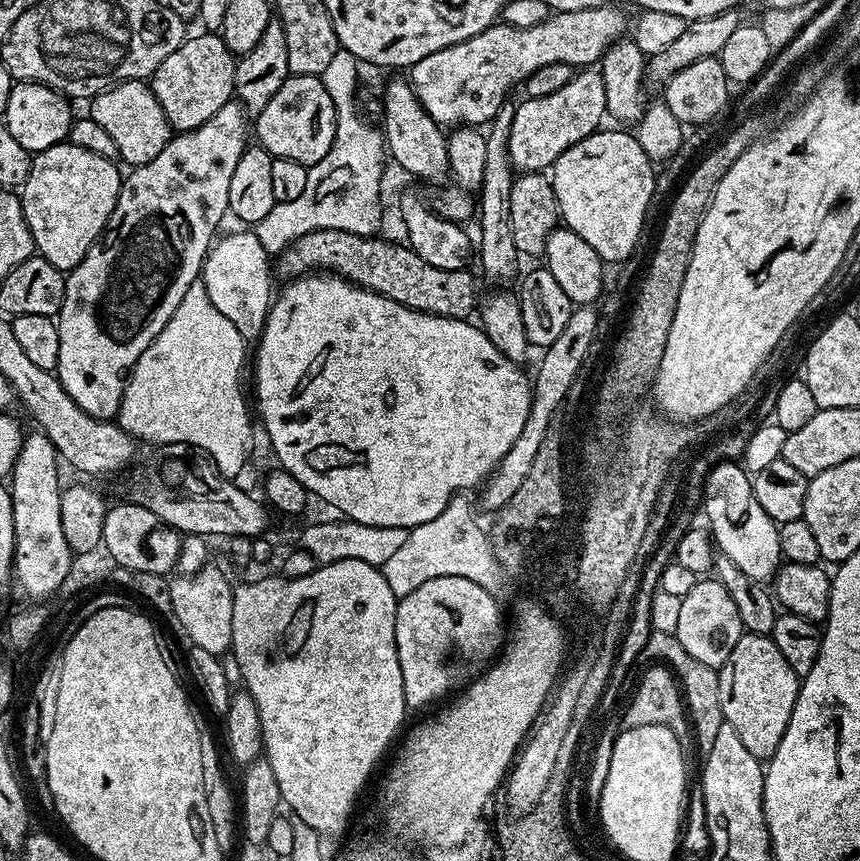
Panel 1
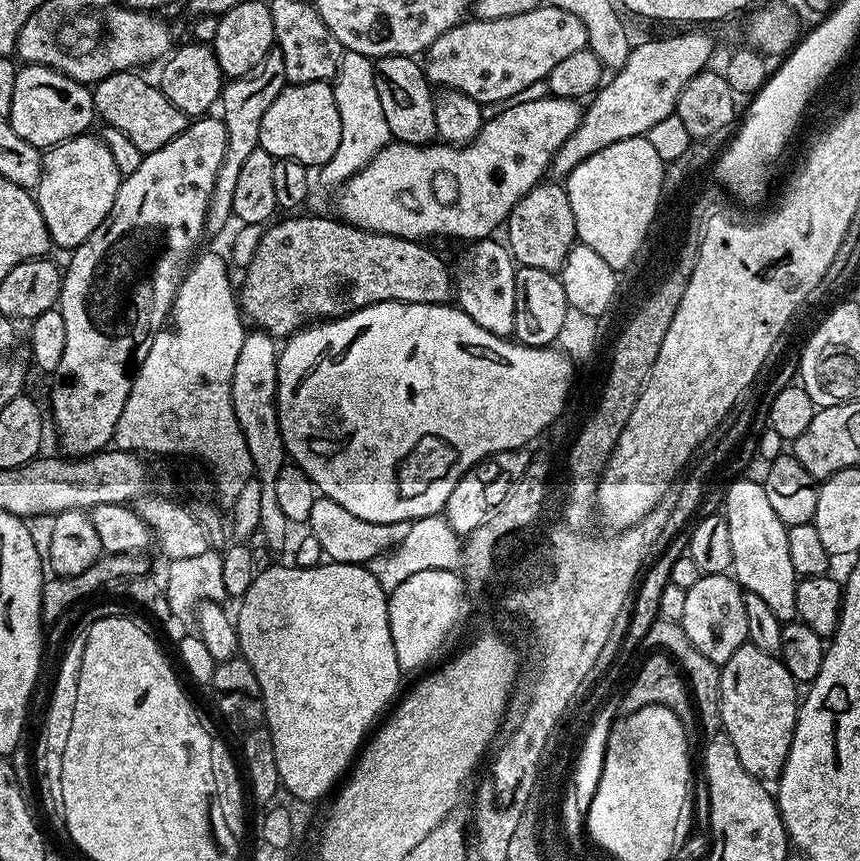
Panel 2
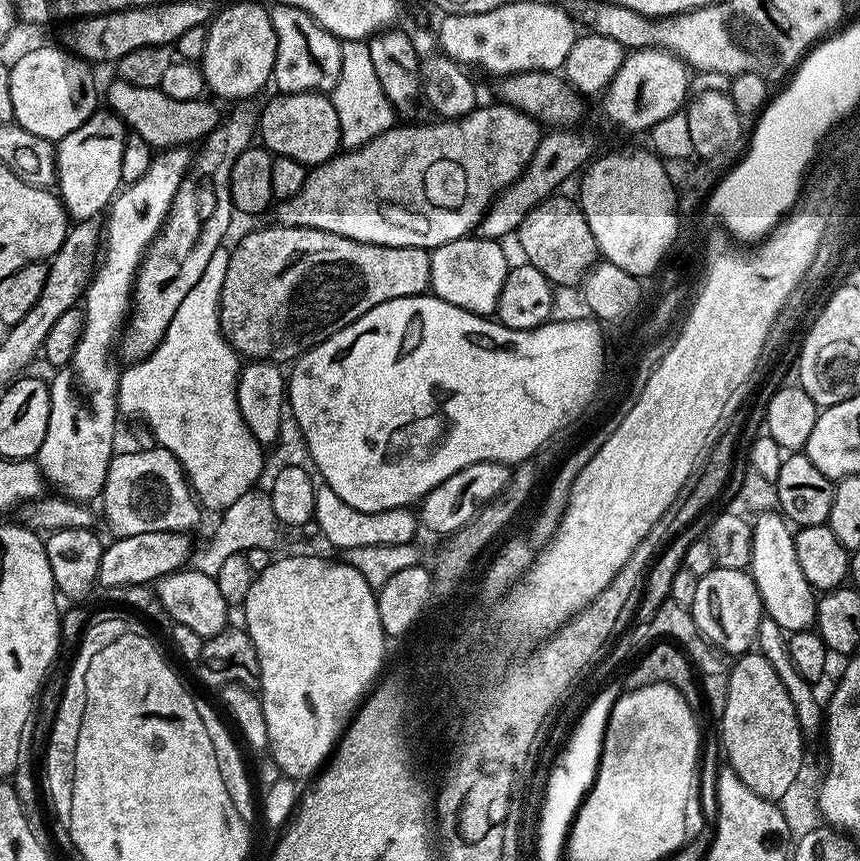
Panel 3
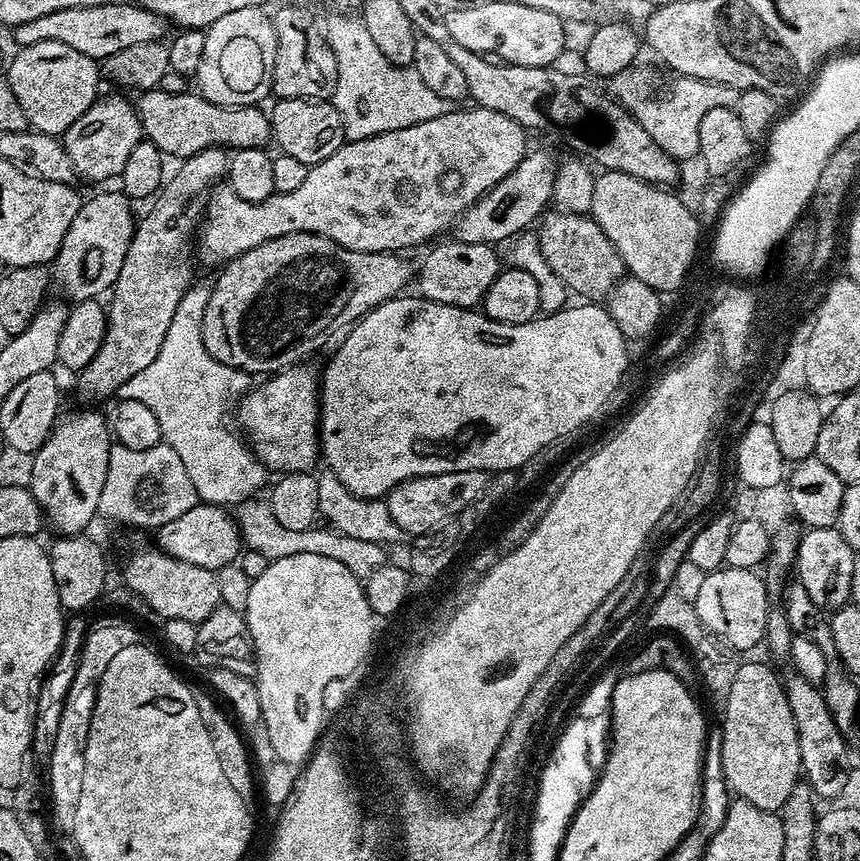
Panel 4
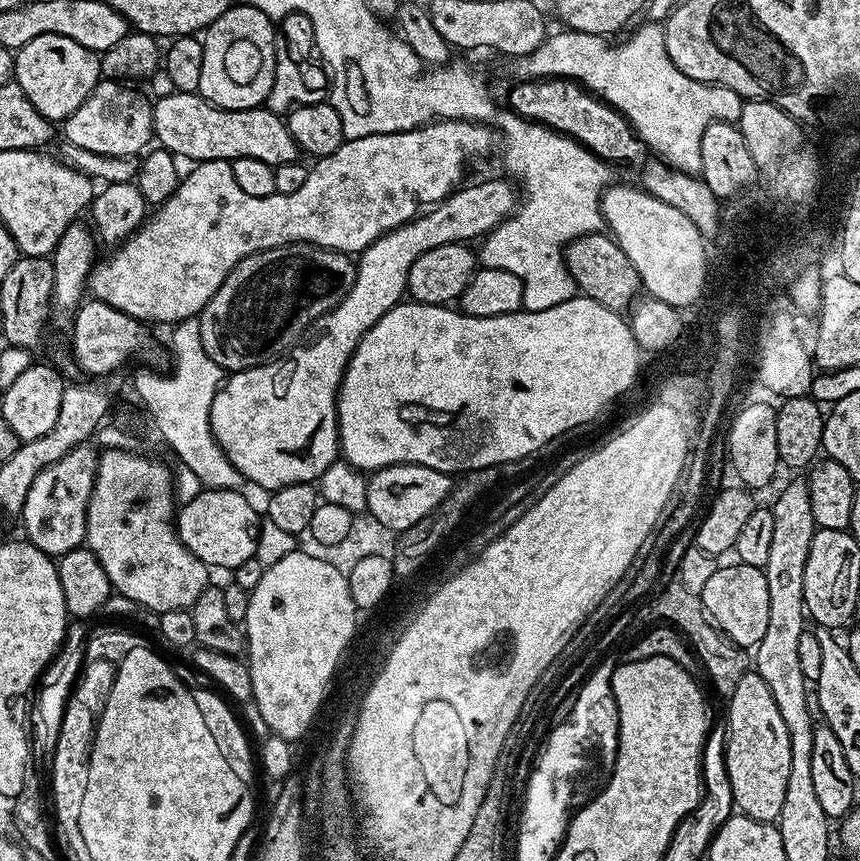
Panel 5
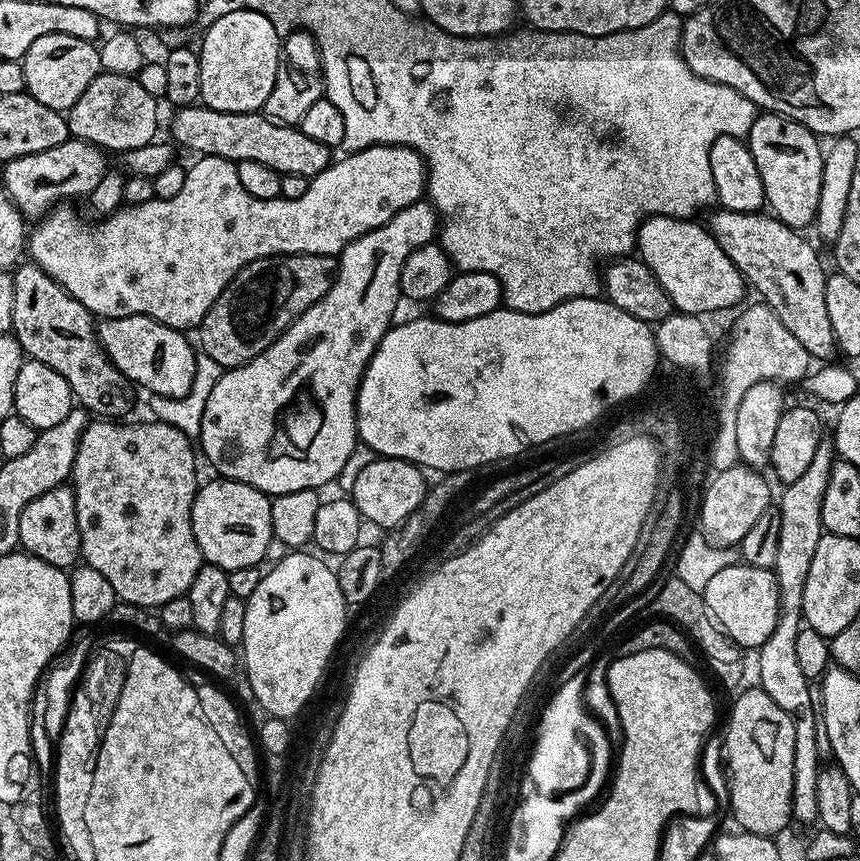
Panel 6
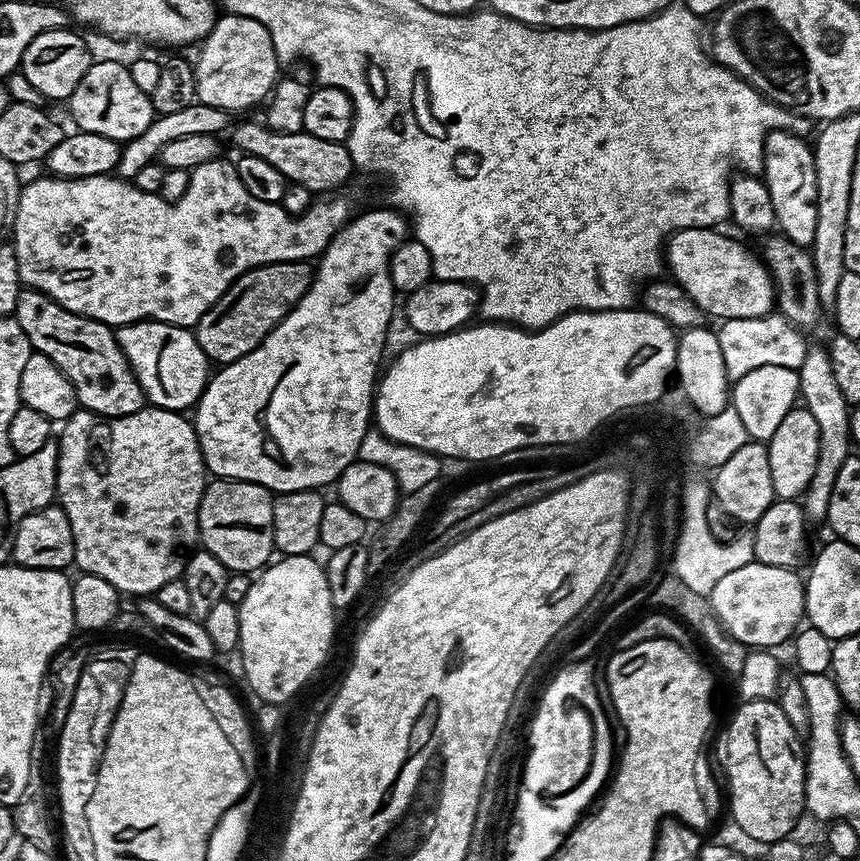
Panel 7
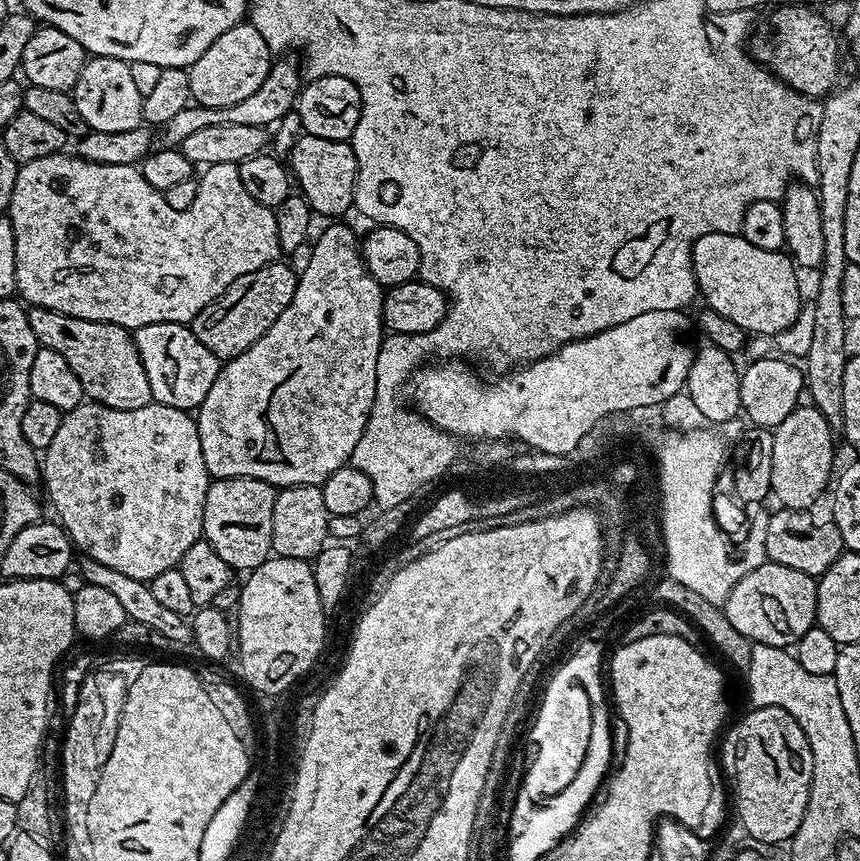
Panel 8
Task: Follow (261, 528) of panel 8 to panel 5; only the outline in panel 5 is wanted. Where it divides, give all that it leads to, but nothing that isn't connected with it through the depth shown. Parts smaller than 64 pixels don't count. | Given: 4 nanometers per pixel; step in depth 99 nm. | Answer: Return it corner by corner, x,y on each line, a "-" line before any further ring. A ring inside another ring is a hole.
204,488
192,501
186,501
174,517
176,532
180,535
181,542
197,558
208,565
209,569
228,568
235,570
242,566
242,562
253,559
256,554
256,543
259,542
261,517
256,517
256,508
243,496
243,491
231,488
218,490
217,488

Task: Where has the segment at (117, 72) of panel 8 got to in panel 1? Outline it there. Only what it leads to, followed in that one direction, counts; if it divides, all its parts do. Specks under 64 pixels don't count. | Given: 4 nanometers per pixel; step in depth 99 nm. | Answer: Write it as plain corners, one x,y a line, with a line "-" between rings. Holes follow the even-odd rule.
70,142
55,144
32,156
30,174
19,193
20,205
30,226
35,251
60,272
71,272
78,262
82,262
82,258
86,258
90,246
104,235
104,227
118,202
122,183
122,172
116,167
113,161
90,154
90,150
82,150
82,146
74,146

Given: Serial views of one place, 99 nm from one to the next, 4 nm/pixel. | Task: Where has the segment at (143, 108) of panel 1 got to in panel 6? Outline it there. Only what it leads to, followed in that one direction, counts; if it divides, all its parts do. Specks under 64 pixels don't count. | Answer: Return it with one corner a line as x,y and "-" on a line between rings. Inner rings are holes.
189,106
179,109
172,120
172,136
181,149
189,148
200,156
217,156
233,162
245,160
246,162
262,162
262,166
270,166
275,172
281,174
302,174
306,177
317,176
333,163
333,149
327,148
322,142
314,142
314,138
306,138
306,134
300,132
299,127
279,124
275,120
267,118
260,112
219,112
213,108
203,106

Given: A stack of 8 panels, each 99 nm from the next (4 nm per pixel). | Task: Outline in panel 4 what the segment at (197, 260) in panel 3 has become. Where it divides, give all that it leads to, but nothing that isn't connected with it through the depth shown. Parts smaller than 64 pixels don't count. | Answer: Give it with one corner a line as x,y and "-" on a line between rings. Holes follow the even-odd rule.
222,148
198,150
198,154
185,156
179,161
180,169
165,179
161,189
151,201
152,209
145,216
139,217
136,229
130,242
130,250
126,250
126,262
122,262
122,270
111,289
112,305
107,305
108,329
104,335
98,354
78,373
80,388
88,396
96,400
104,400
107,396
115,397
122,385
130,382
134,374
146,370
154,358
158,358
158,350
162,350
162,341
166,338
166,330
170,330
170,322
174,322
174,310
178,310
178,302
189,295
188,286
192,282
192,264
188,255
194,252
194,237
204,219
208,207
208,198
212,189
225,179
228,170
229,153

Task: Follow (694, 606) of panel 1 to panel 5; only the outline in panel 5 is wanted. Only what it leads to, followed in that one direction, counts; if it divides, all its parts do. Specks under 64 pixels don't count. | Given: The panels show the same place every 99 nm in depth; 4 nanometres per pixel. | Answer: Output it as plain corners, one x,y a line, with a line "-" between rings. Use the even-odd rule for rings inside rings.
731,562
725,568
717,567
710,574
710,582
698,593
712,623
732,643
745,650
755,649
756,643
766,634
766,622
770,619
770,594
766,591
763,568

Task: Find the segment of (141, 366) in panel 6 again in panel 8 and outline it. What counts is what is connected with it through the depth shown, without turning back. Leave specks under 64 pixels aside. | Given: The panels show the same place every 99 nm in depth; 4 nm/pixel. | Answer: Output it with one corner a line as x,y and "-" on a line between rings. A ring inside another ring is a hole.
158,322
135,329
134,335
142,366
146,366
146,378
150,378
153,401
185,410
199,409
206,394
210,394
210,386
214,386
214,378
218,378
222,361
198,342
186,324

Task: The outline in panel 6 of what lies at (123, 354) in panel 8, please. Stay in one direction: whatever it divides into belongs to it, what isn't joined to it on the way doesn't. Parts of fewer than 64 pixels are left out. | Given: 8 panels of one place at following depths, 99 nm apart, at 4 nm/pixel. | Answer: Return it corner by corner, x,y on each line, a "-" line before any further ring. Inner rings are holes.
24,262
12,272
14,282
14,318
11,335
22,346
25,357
46,362
70,386
75,403
96,418
124,418
130,412
133,385
110,362
96,337
97,321
58,282
54,282
37,264

